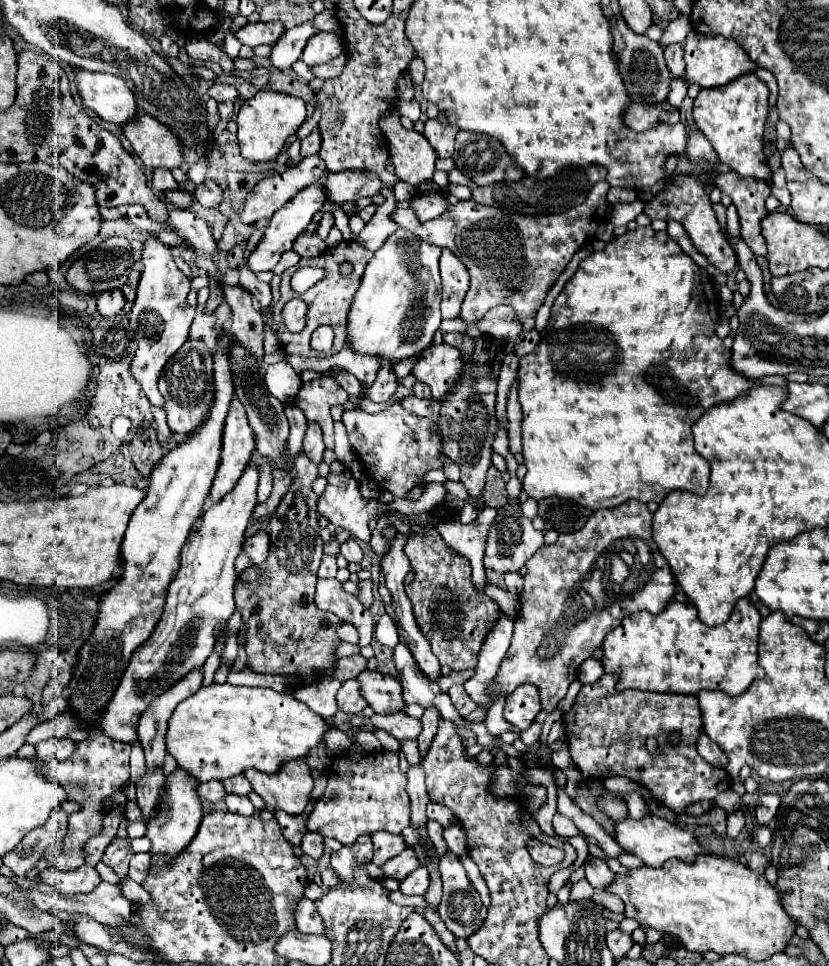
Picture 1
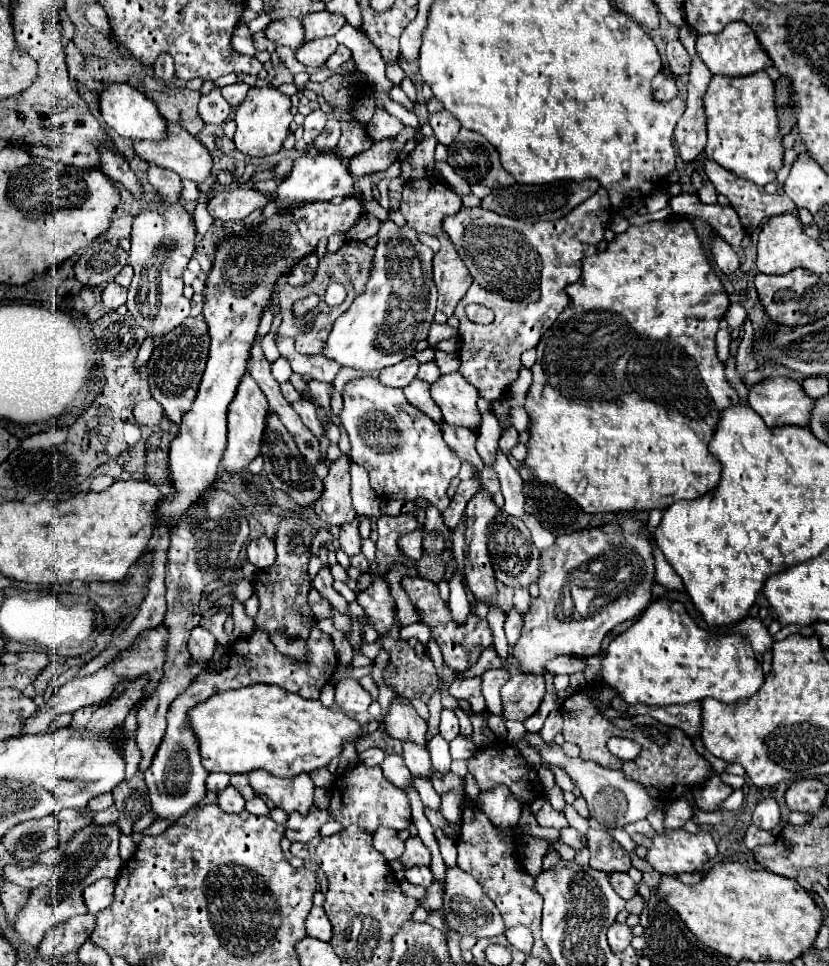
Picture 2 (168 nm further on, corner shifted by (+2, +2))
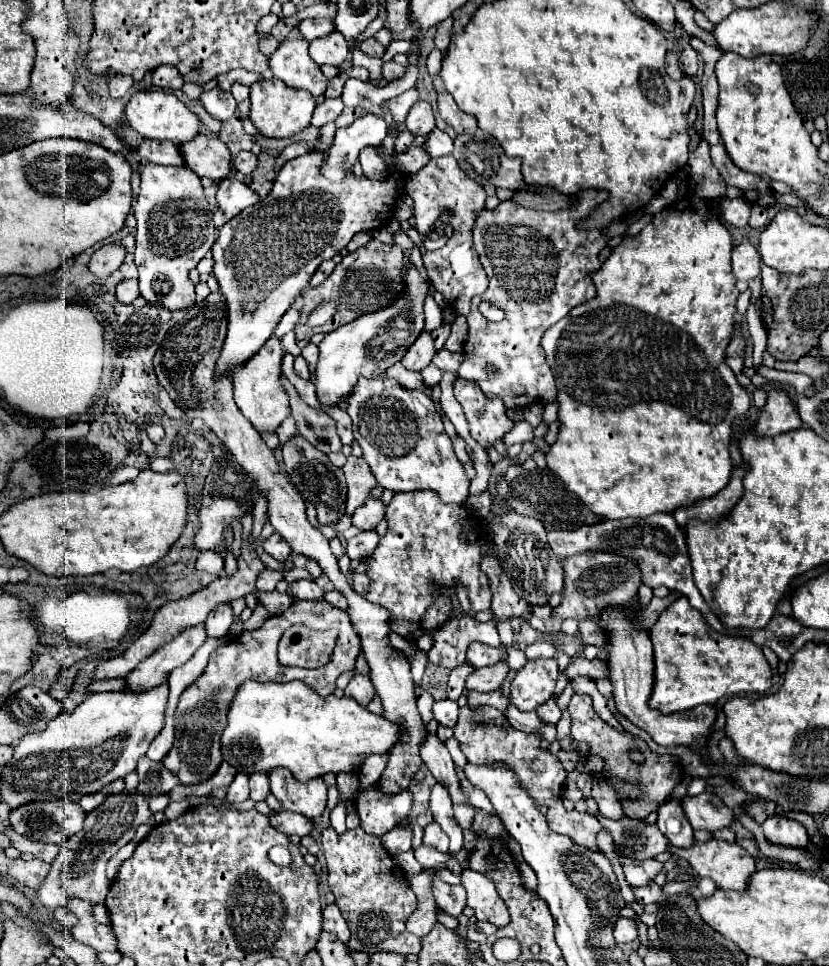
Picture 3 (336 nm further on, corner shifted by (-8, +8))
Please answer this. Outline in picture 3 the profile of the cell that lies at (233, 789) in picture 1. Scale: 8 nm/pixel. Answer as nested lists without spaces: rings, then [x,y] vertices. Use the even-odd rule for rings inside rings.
[[[264,772],[250,774],[250,800],[262,802],[262,800],[266,800],[268,794],[270,794],[268,774],[264,774]]]

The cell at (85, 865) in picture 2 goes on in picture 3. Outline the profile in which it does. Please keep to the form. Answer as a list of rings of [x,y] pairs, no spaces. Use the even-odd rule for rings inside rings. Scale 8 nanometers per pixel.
[[[140,792],[110,794],[96,810],[88,814],[84,828],[60,844],[60,854],[52,862],[48,878],[38,890],[38,902],[50,910],[66,904],[68,896],[78,896],[90,900],[92,904],[102,904],[110,888],[110,880],[106,878],[106,862],[134,838],[140,824],[154,824],[148,796]]]

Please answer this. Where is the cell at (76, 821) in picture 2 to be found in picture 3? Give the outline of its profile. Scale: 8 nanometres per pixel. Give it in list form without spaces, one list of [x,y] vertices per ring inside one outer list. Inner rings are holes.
[[[104,786],[100,792],[94,792],[94,794],[90,794],[90,796],[82,796],[80,804],[82,804],[82,808],[84,808],[86,812],[92,812],[98,804],[102,804],[102,800],[104,800],[108,794],[122,792],[122,790],[124,790],[124,786]]]

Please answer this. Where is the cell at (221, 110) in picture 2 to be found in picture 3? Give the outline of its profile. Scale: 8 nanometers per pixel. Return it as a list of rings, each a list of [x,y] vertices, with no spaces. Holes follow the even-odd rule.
[[[212,88],[210,92],[202,92],[200,96],[204,108],[208,114],[212,114],[218,120],[228,120],[236,112],[236,100],[230,92],[224,92],[220,88]]]

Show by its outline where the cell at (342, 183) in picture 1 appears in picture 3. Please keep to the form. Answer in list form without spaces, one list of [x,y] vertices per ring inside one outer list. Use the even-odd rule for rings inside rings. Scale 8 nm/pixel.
[[[418,100],[418,102],[412,106],[412,110],[410,110],[410,114],[408,114],[408,118],[406,118],[404,124],[406,124],[406,128],[412,130],[416,136],[426,136],[426,134],[430,134],[430,132],[434,130],[434,126],[436,126],[432,106],[430,106],[428,102],[424,102],[424,100]]]

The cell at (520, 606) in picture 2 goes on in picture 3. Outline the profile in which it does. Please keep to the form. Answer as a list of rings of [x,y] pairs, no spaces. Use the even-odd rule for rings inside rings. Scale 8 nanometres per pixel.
[[[532,606],[532,618],[534,620],[530,620],[530,624],[536,628],[536,630],[540,630],[540,632],[544,632],[544,634],[552,634],[552,632],[558,632],[560,630],[560,620],[554,620],[552,616],[550,616],[550,612],[552,612],[554,608],[552,606]]]

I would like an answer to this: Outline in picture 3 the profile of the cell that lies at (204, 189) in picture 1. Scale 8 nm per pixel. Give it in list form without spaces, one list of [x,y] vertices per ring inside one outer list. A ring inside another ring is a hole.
[[[248,150],[238,152],[234,158],[234,168],[242,174],[252,174],[256,170],[256,166],[258,166],[258,158]]]

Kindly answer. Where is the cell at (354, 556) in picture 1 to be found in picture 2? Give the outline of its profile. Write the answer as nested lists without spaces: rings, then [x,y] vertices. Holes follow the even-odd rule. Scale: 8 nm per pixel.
[[[354,520],[352,524],[344,524],[342,528],[340,528],[340,538],[338,538],[338,542],[340,542],[340,550],[342,552],[346,552],[348,556],[356,556],[356,554],[360,554],[360,534],[358,534],[358,522]]]

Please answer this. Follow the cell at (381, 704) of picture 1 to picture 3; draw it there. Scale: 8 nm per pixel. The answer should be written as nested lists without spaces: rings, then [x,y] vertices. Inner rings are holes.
[[[428,734],[422,748],[420,748],[420,754],[422,754],[422,760],[428,766],[428,770],[434,774],[436,782],[446,784],[446,790],[450,792],[452,804],[472,806],[470,800],[464,796],[464,792],[460,788],[460,776],[456,774],[454,762],[452,762],[450,752],[446,750],[444,742],[438,736]]]

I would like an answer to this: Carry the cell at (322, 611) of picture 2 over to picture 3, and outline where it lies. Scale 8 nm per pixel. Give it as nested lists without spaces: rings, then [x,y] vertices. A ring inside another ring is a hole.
[[[296,580],[288,586],[288,594],[294,600],[318,600],[324,596],[324,590],[314,580]]]

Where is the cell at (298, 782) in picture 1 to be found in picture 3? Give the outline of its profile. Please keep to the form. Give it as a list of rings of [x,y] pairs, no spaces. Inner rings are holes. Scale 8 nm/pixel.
[[[276,768],[274,772],[268,774],[268,778],[270,778],[272,794],[276,796],[276,800],[284,810],[304,814],[310,820],[322,816],[322,812],[326,810],[328,788],[322,782],[322,778],[310,780],[308,784],[300,784],[292,780],[288,770],[284,768]]]

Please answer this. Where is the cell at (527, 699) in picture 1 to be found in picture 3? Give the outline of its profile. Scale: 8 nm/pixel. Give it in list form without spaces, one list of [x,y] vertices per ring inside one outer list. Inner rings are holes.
[[[554,658],[528,660],[510,686],[510,698],[518,710],[536,710],[552,698],[558,680],[558,664]]]

